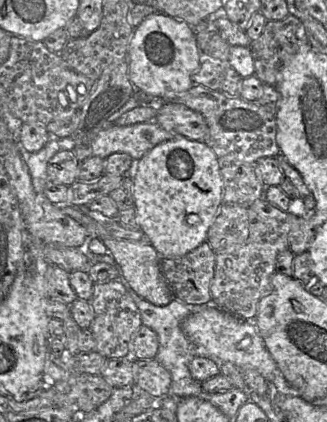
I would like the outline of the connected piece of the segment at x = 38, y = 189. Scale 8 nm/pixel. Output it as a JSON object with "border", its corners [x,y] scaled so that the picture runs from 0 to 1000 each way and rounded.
{"border":[[[159,325],[122,358],[76,363],[76,382],[86,391],[98,438],[113,462],[135,462],[135,448],[147,431],[144,398],[150,382],[205,344],[202,336]]]}

